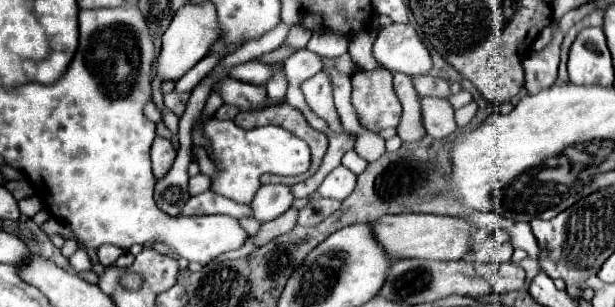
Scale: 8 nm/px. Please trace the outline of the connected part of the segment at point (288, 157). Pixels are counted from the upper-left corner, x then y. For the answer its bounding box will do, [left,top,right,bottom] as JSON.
[204,117,310,203]

